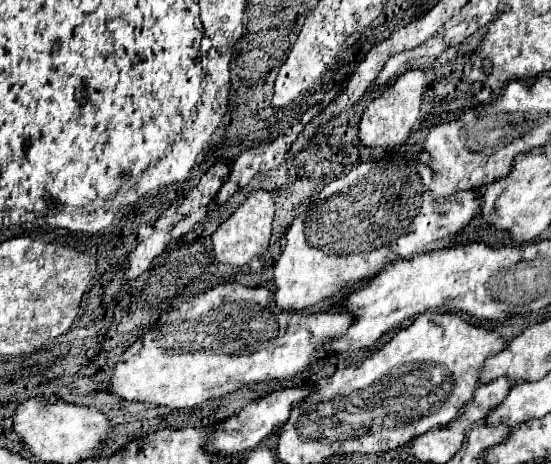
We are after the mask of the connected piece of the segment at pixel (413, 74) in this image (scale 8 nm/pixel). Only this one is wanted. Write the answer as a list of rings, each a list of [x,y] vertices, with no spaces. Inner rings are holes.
[[[408,69],[404,75],[400,75],[386,91],[382,91],[376,99],[372,99],[364,109],[360,119],[360,141],[371,148],[392,148],[396,143],[404,143],[418,119],[426,85],[428,85],[426,73],[422,69]]]

